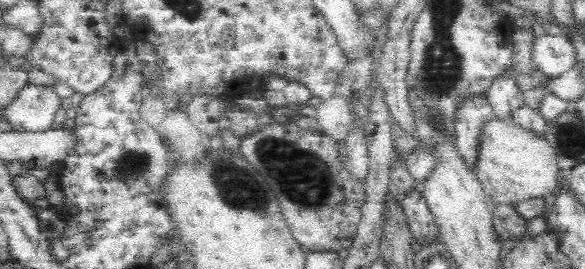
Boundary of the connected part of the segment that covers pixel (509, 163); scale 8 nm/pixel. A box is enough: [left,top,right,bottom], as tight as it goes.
[472,113,563,205]

